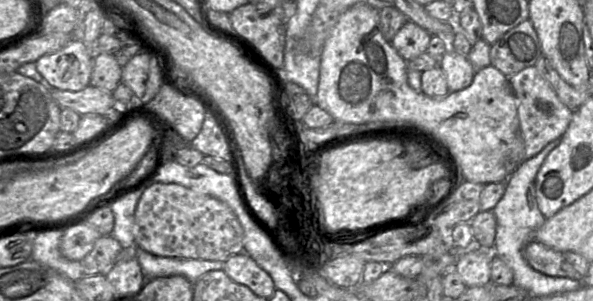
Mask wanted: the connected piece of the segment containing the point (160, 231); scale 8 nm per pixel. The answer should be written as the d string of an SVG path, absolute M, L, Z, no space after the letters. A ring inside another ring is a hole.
M153 183L143 192L134 213L135 248L157 256L226 261L232 255L244 252L243 237L243 228L227 204L180 184Z

